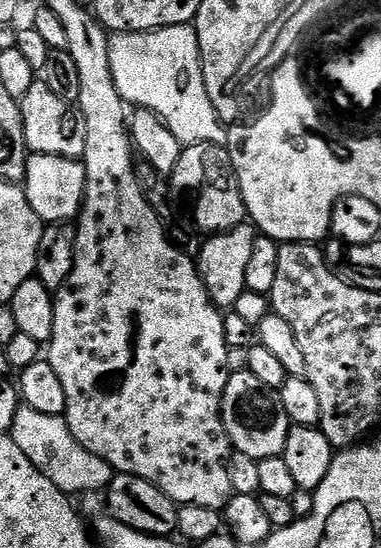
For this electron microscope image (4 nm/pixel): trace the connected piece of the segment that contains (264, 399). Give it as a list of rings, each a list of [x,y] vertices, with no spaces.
[[[241,370],[230,375],[225,393],[221,395],[221,417],[230,445],[236,451],[238,448],[250,462],[275,458],[284,453],[291,427],[287,410],[283,410],[280,395],[274,389],[263,386],[255,374]]]

